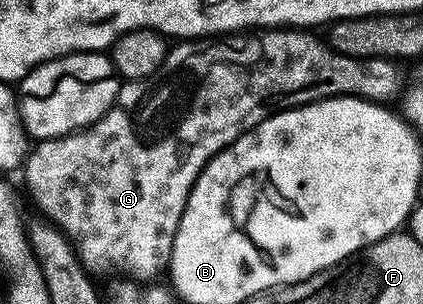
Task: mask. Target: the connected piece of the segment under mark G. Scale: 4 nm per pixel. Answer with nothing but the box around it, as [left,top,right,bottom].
[23,30,406,268]

